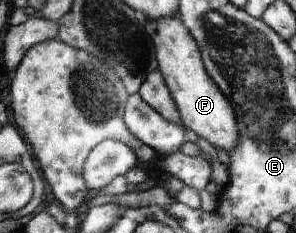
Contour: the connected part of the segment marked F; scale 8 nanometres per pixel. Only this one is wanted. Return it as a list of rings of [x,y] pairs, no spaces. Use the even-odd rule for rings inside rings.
[[[180,17],[147,20],[145,26],[154,41],[158,70],[180,112],[181,124],[209,140],[214,147],[219,146],[215,148],[223,148],[230,154],[239,140],[236,116],[231,104],[206,71],[195,37]]]

